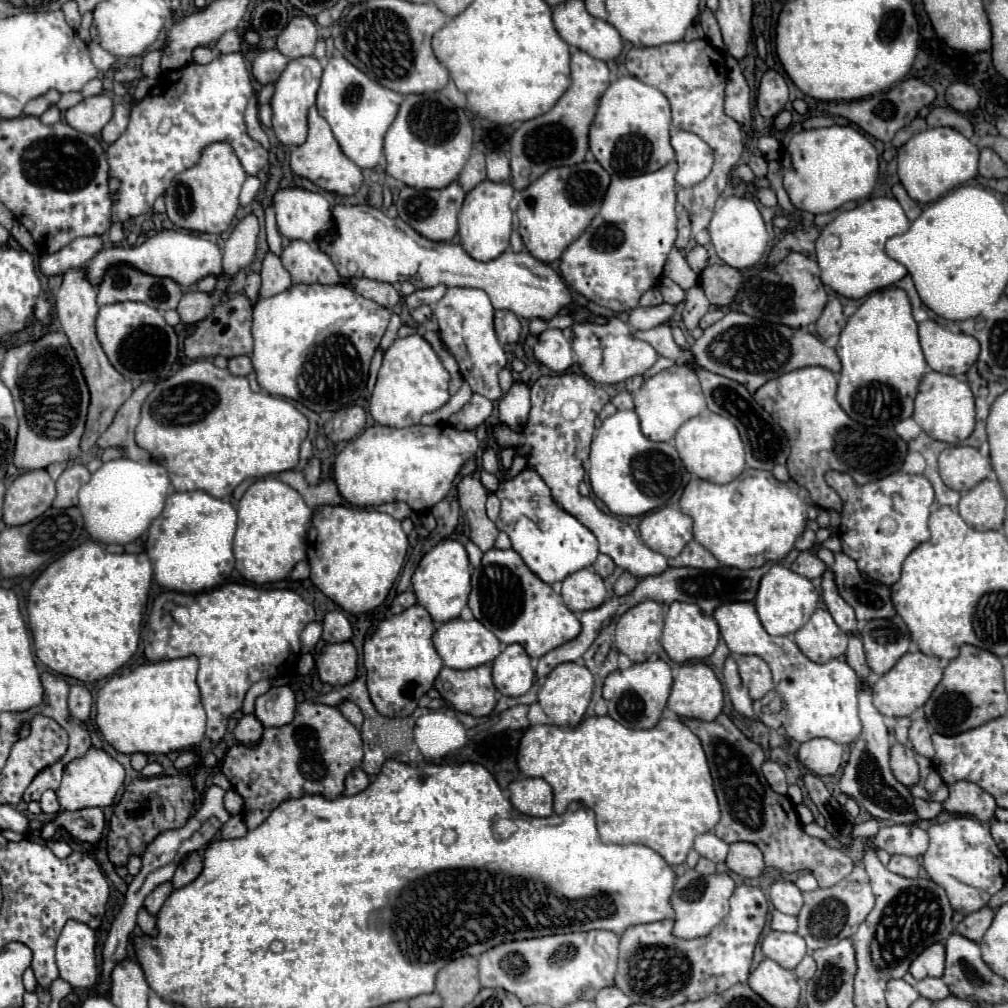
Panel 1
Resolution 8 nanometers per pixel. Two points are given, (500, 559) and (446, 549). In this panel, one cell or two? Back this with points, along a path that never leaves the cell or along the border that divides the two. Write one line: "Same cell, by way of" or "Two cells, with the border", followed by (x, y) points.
Two cells, with the border (468, 607), (468, 599), (472, 590), (471, 568)

